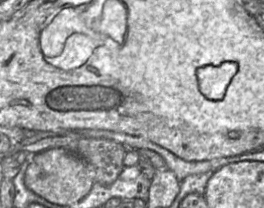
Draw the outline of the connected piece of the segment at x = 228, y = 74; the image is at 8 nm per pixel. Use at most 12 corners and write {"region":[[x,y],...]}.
{"region":[[230,61],[196,74],[200,92],[223,99],[237,71]]}

